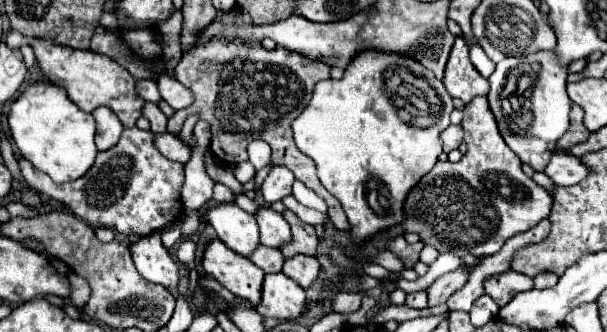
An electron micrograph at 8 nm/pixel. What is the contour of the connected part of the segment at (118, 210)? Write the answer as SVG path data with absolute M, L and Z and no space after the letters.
M123 130L119 144L107 152L99 152L95 164L83 178L67 184L55 184L47 174L35 170L17 156L23 178L41 194L63 202L71 212L91 226L107 226L125 236L149 236L169 228L181 214L181 186L185 182L183 164L165 158L153 144L151 130Z

